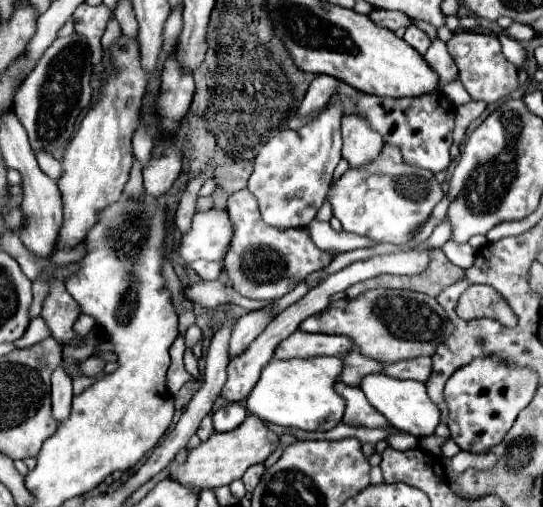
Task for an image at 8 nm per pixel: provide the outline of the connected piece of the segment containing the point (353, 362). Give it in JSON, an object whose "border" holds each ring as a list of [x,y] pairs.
{"border":[[[356,349],[342,355],[342,363],[344,363],[344,367],[342,367],[342,373],[340,373],[338,381],[346,383],[346,385],[352,385],[352,387],[356,387],[364,375],[382,371],[382,363],[370,361],[368,357],[362,357]]]}

